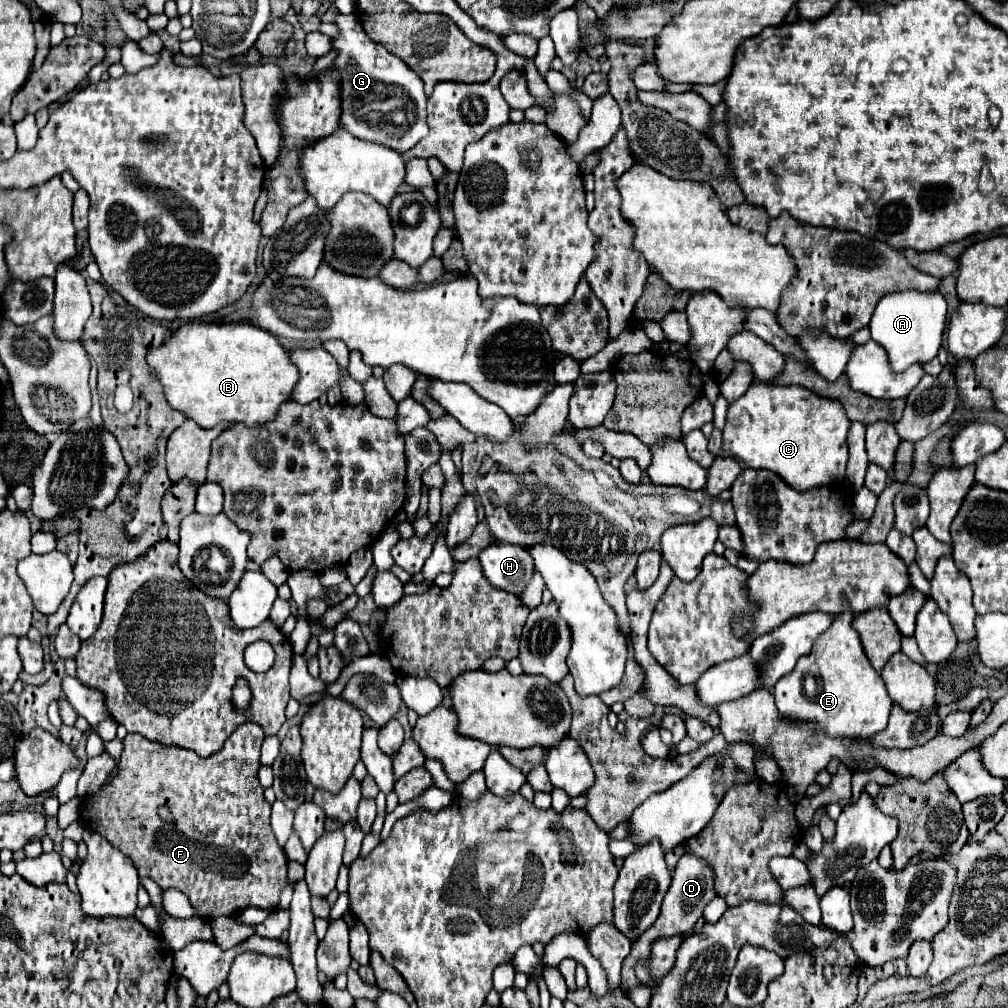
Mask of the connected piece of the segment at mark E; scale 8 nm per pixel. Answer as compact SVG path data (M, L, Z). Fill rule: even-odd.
M845 602L845 612L835 616L835 622L815 640L811 654L801 658L795 670L775 684L773 696L783 716L815 722L827 734L869 740L887 728L893 702L887 698L881 674L869 664L851 620L853 614Z

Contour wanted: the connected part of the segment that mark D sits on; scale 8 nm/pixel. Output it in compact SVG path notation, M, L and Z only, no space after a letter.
M685 854L679 858L675 870L673 870L673 876L671 876L671 886L663 898L663 904L661 904L661 914L657 918L657 922L647 930L643 932L643 936L639 936L639 940L633 944L631 948L631 954L625 958L623 962L623 972L621 972L621 984L623 986L639 986L635 974L633 974L633 966L639 962L639 960L647 960L649 958L649 950L651 950L651 942L655 938L663 938L663 936L687 936L693 932L693 926L697 922L697 918L703 914L703 908L717 896L715 892L715 884L713 884L713 878L715 878L715 872L711 866L707 866L707 862L695 854Z

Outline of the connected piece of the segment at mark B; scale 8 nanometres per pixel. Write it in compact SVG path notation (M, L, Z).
M251 322L183 324L171 334L167 342L163 342L159 348L153 348L147 354L147 364L151 366L151 374L159 378L169 406L173 410L183 412L187 418L195 420L201 428L215 428L219 422L239 422L245 426L269 422L271 418L275 418L275 410L279 408L279 404L289 400L291 390L299 378L295 364L291 364L289 354L279 344L279 340Z

